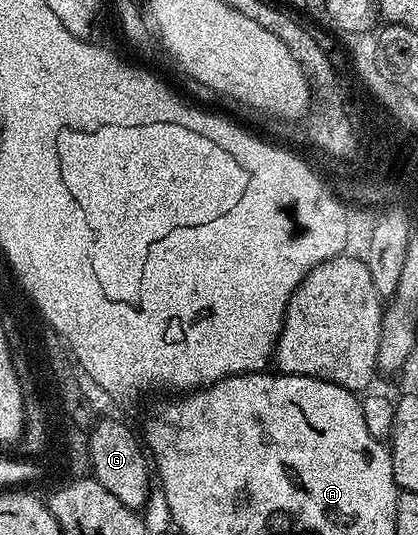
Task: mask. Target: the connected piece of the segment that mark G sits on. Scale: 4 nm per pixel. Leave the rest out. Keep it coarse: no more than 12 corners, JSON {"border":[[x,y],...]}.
{"border":[[97,419],[87,435],[93,479],[128,509],[152,495],[133,430]]}

